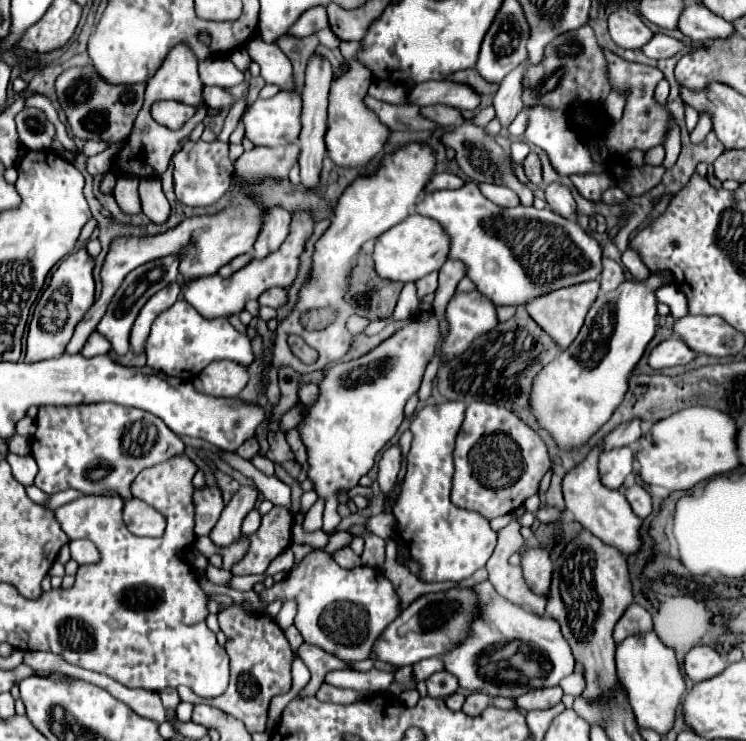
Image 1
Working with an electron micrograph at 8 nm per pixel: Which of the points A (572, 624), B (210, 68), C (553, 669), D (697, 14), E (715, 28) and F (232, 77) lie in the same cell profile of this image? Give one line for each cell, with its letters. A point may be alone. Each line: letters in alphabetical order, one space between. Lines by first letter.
A
B F
C
D E

